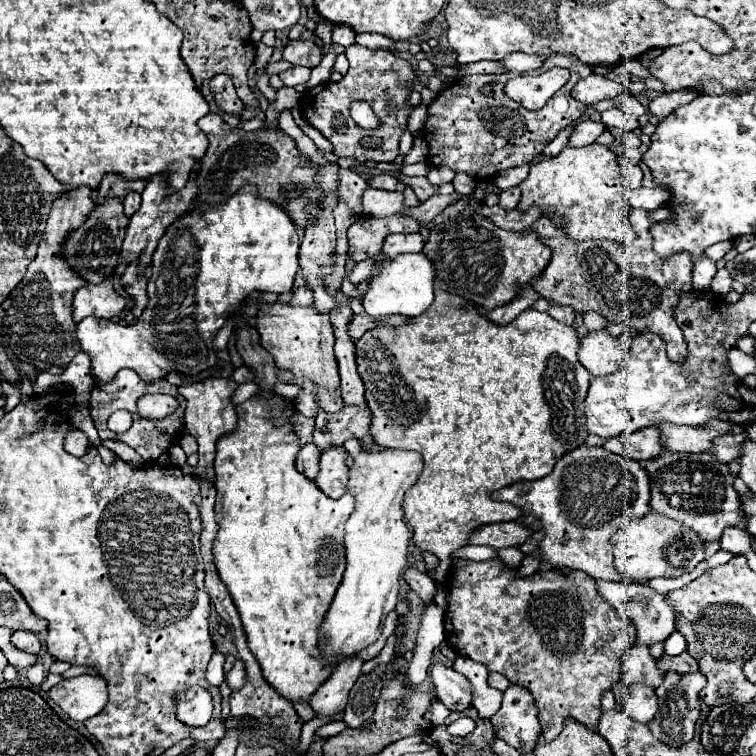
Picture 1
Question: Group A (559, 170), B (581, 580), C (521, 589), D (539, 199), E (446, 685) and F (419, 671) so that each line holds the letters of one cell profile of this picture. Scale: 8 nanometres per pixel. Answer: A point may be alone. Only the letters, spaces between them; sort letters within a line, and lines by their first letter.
A D
B C
E
F

